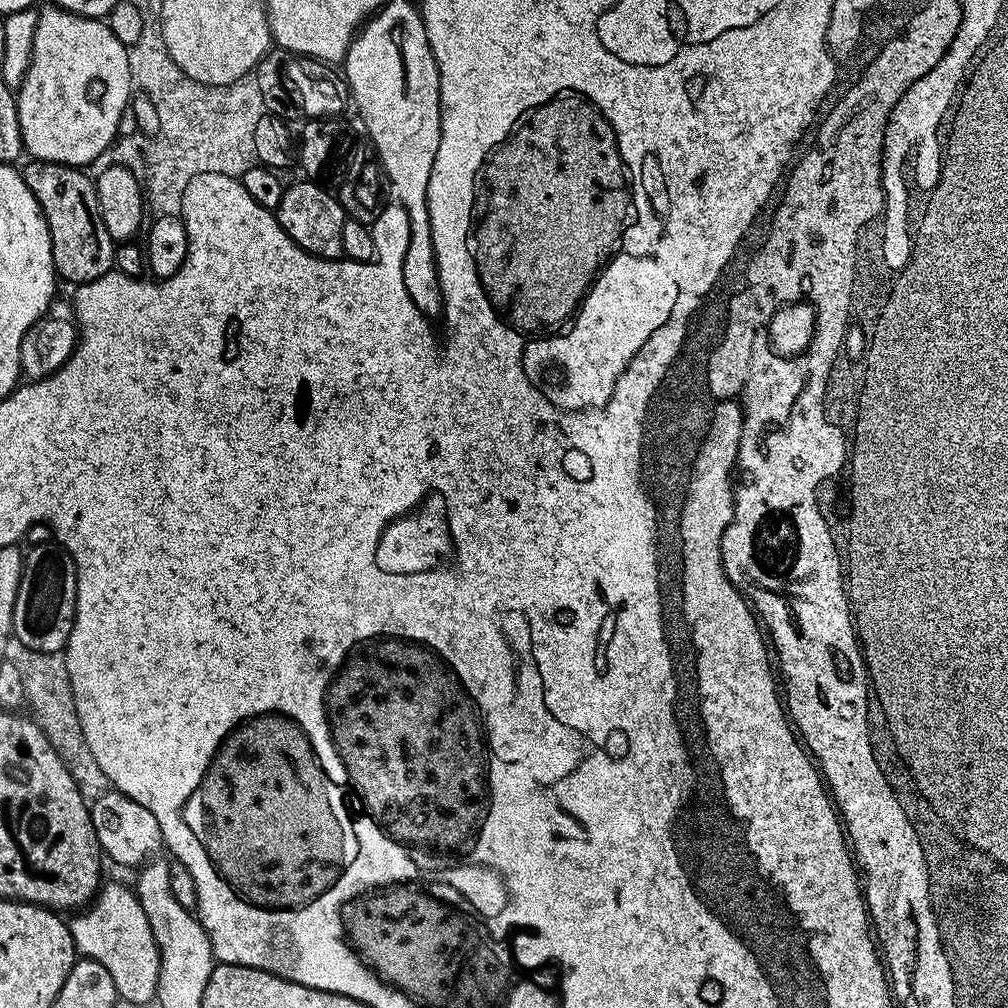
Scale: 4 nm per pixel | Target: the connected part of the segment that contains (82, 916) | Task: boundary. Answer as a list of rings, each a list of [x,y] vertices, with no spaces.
[[[105,883],[96,893],[96,899],[83,910],[77,911],[73,920],[67,921],[68,929],[77,953],[81,957],[101,963],[114,980],[117,997],[137,1006],[156,1000],[156,987],[160,977],[160,951],[156,945],[154,934],[150,930],[150,922],[146,918],[146,910],[142,910],[140,899],[131,887],[124,884]]]

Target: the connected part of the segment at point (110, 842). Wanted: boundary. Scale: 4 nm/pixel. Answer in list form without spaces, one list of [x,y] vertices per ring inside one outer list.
[[[110,788],[95,797],[90,806],[91,820],[101,851],[122,866],[134,868],[147,863],[163,849],[163,836],[158,820],[150,810],[116,789]]]

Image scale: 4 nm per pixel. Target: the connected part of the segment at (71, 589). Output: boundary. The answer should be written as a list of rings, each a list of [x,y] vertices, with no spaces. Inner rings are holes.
[[[55,543],[36,544],[29,552],[23,553],[24,569],[14,602],[12,630],[27,647],[36,651],[61,652],[68,647],[70,630],[76,621],[76,567],[71,556]]]

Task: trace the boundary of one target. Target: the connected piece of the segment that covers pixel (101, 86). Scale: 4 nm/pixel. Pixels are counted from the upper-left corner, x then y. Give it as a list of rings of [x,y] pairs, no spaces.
[[[50,4],[39,11],[34,50],[26,78],[17,89],[19,129],[25,153],[31,158],[84,168],[93,164],[119,135],[120,120],[132,91],[127,45],[114,37],[108,24],[95,17],[74,15]]]

